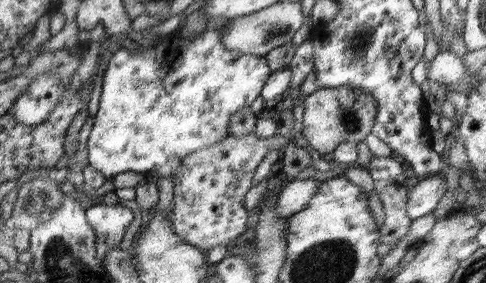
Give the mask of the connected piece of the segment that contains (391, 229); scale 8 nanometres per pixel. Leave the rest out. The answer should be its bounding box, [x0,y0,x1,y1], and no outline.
[368,155,412,248]

